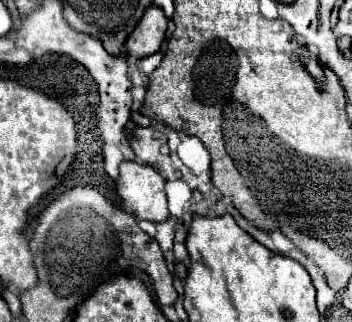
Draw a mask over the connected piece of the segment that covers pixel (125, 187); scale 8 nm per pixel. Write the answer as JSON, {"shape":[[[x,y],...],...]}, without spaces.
{"shape":[[[122,162],[116,192],[136,218],[164,222],[170,216],[164,184],[166,180],[152,166]]]}

